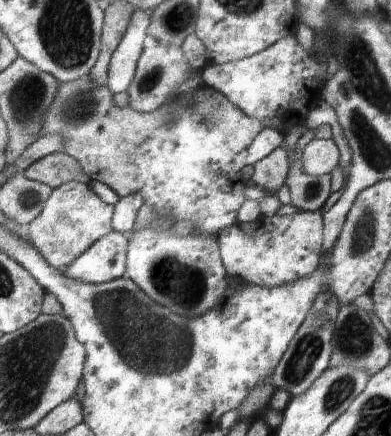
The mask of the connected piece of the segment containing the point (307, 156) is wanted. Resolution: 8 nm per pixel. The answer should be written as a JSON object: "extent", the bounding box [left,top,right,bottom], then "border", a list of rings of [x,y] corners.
{"extent":[302,138,339,175],"border":[[[313,138],[302,150],[302,171],[308,175],[328,175],[338,165],[339,157],[332,138]]]}

